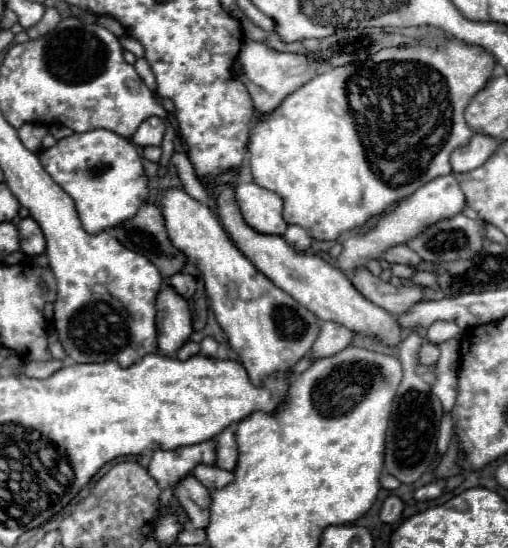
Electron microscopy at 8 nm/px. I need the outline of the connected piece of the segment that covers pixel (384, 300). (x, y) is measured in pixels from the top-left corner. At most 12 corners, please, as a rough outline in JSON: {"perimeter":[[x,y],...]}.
{"perimeter":[[367,268],[347,274],[375,306],[401,314],[421,302],[419,286],[393,286]]}

